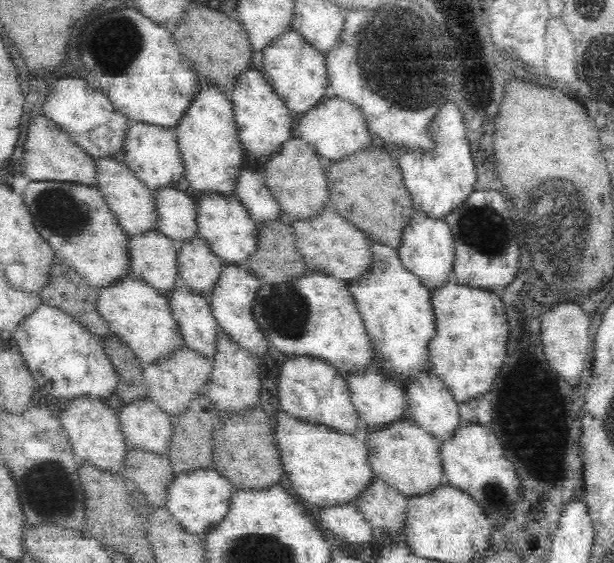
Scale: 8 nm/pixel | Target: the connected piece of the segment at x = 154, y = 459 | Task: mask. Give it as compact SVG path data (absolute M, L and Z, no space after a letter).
M129 445L122 465L122 474L153 507L165 506L167 483L174 473L166 454L148 453Z

